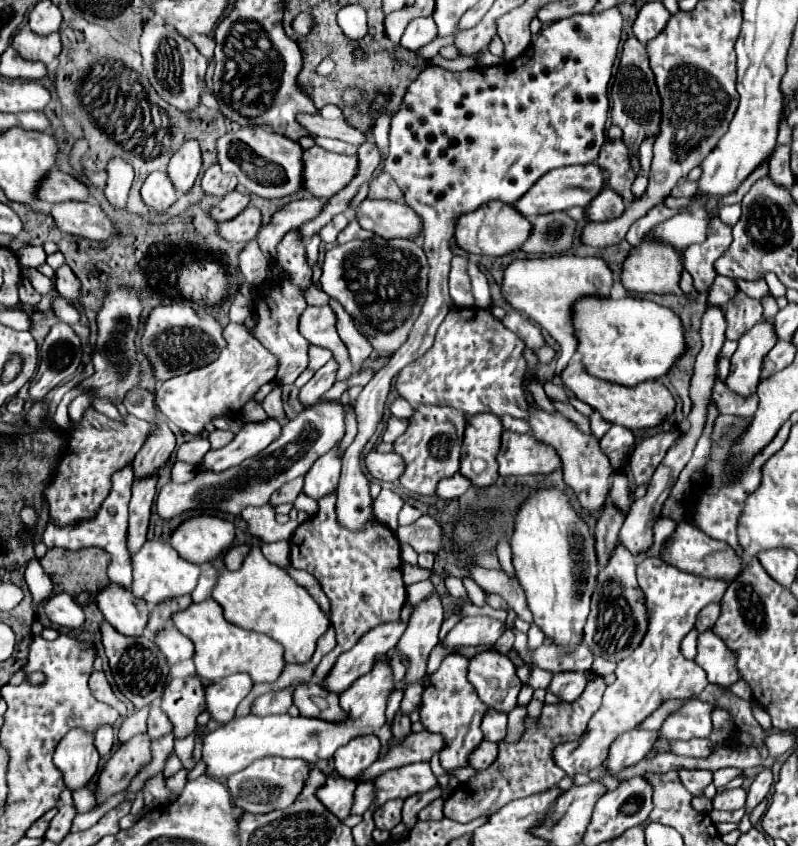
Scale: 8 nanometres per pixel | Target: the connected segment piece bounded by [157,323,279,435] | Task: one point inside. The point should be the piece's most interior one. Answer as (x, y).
(192, 400)

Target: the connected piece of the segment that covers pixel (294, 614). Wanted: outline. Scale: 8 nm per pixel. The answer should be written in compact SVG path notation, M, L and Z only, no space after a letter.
M257 543L251 545L251 553L239 571L221 571L213 599L223 607L229 623L263 633L281 643L287 651L287 663L307 663L315 653L317 639L329 629L329 619L307 589L287 571L267 561Z

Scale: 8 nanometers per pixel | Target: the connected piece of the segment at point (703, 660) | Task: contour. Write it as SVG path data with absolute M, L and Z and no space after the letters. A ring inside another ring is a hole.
M705 631L697 637L695 663L705 669L709 683L719 687L729 687L741 679L735 667L735 651L731 651L713 631Z

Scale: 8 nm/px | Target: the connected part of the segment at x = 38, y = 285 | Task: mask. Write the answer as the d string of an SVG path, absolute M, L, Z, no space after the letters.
M25 269L29 273L29 279L31 279L31 285L41 293L41 295L49 295L53 291L53 281L45 275L41 275L37 269Z

